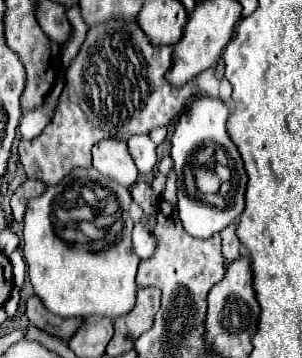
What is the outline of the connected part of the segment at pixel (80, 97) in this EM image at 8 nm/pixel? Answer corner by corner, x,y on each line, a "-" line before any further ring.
113,19
109,23
93,25
87,33
81,51
77,53
77,57
73,59
73,63
65,73
65,87
59,97
55,119
33,141
19,143
19,161
23,163
29,179
39,179
45,181
47,185
53,185
55,181
61,181
61,177
65,177
77,167
91,167
91,147
101,139
121,137
121,141
127,141
131,135
149,133
155,127
169,125
187,105
187,101
199,93
195,81
179,89
177,87
169,89
169,83
167,81
163,83
165,71
171,67
171,53
173,47
169,45
153,47
135,21

